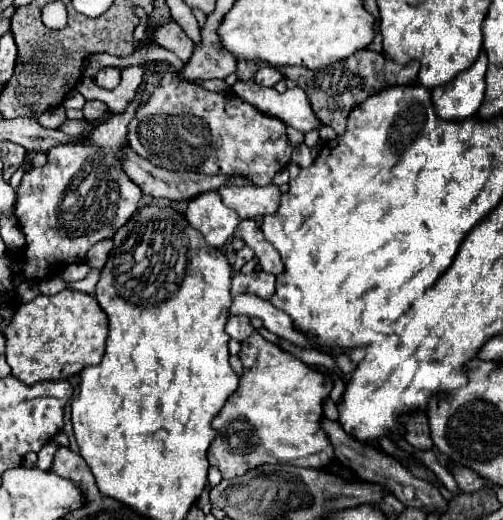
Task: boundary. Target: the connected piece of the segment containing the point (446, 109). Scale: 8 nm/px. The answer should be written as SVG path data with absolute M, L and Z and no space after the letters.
M481 52L471 68L463 70L453 82L435 88L431 92L435 114L447 122L471 118L479 110L479 106L483 106L485 70L487 56L485 52Z

